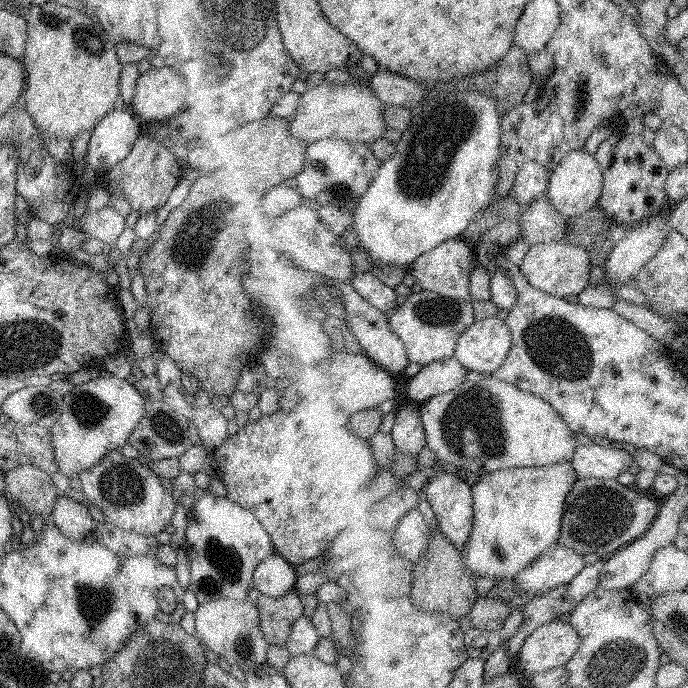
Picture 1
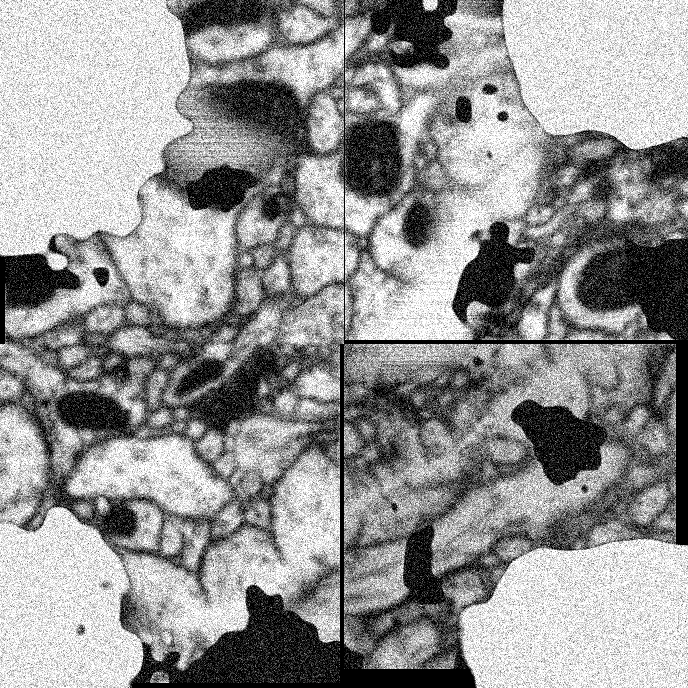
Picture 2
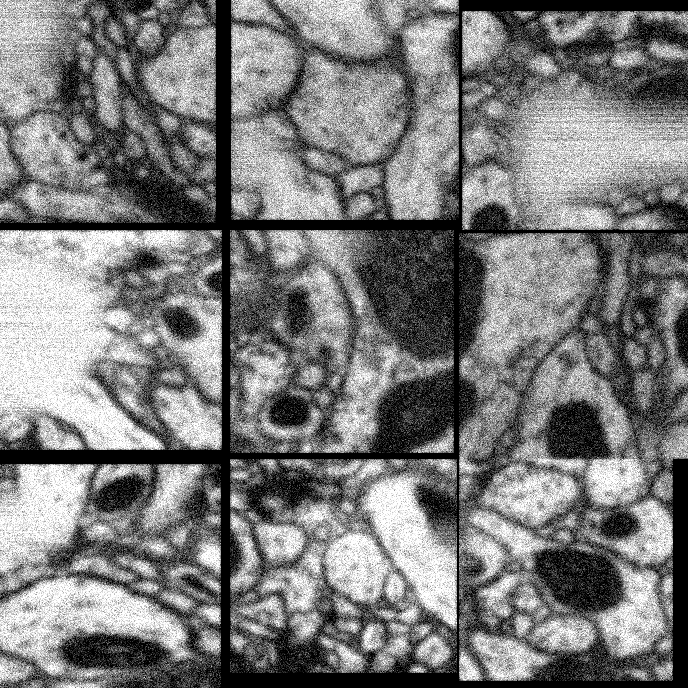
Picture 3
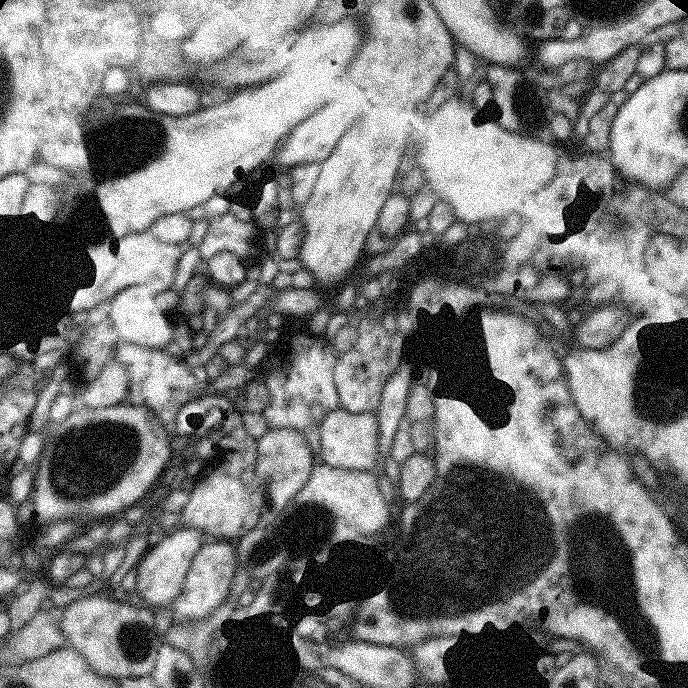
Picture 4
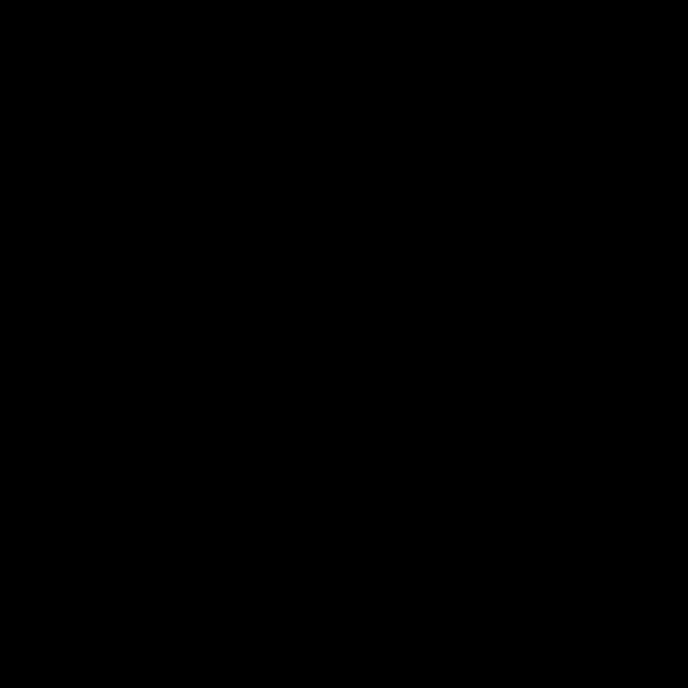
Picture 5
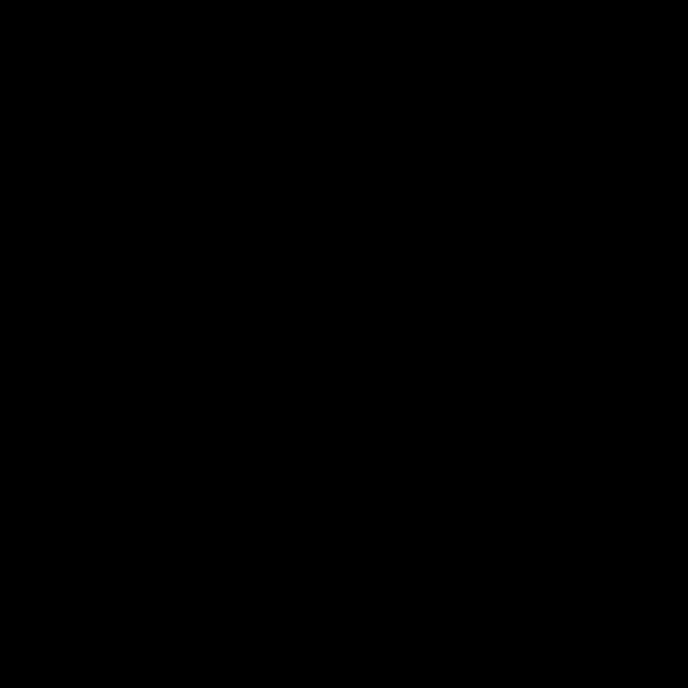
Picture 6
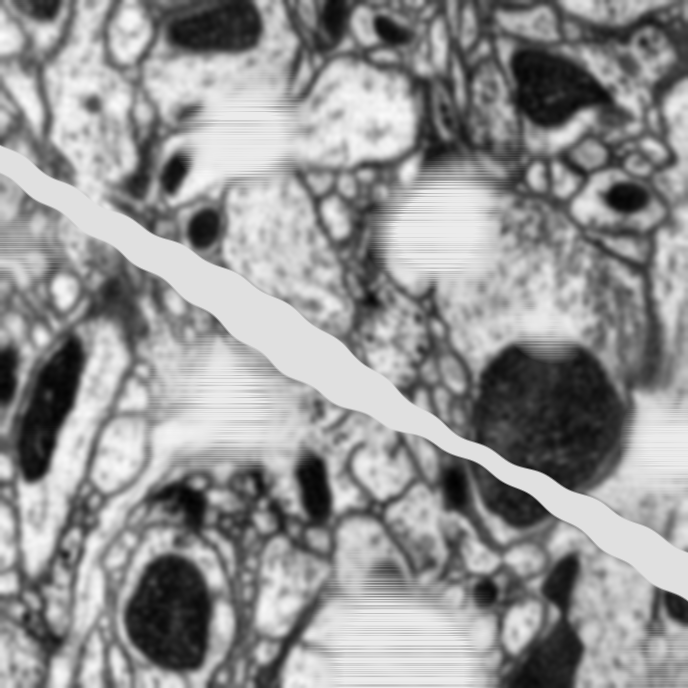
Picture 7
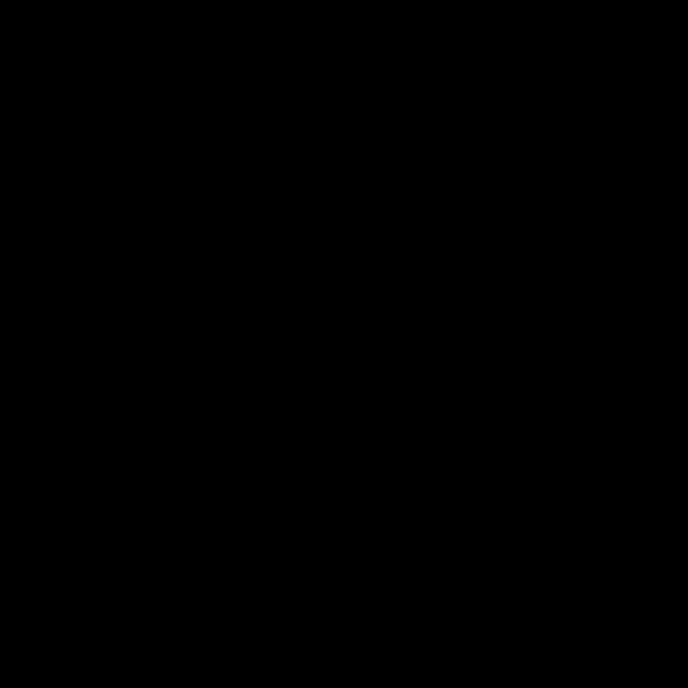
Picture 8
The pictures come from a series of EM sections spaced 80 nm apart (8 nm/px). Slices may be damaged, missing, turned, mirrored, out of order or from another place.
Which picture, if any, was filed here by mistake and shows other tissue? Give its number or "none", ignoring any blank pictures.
1

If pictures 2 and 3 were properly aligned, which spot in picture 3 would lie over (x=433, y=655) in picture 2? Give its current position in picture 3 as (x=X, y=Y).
(x=199, y=399)

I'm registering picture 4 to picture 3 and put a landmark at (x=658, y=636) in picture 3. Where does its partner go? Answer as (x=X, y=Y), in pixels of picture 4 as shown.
(x=379, y=488)

